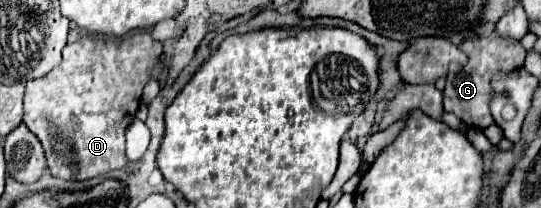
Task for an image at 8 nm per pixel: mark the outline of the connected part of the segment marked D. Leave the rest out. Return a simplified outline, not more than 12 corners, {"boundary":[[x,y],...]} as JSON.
{"boundary":[[151,33],[85,35],[27,81],[23,123],[53,177],[127,165],[159,63]]}

